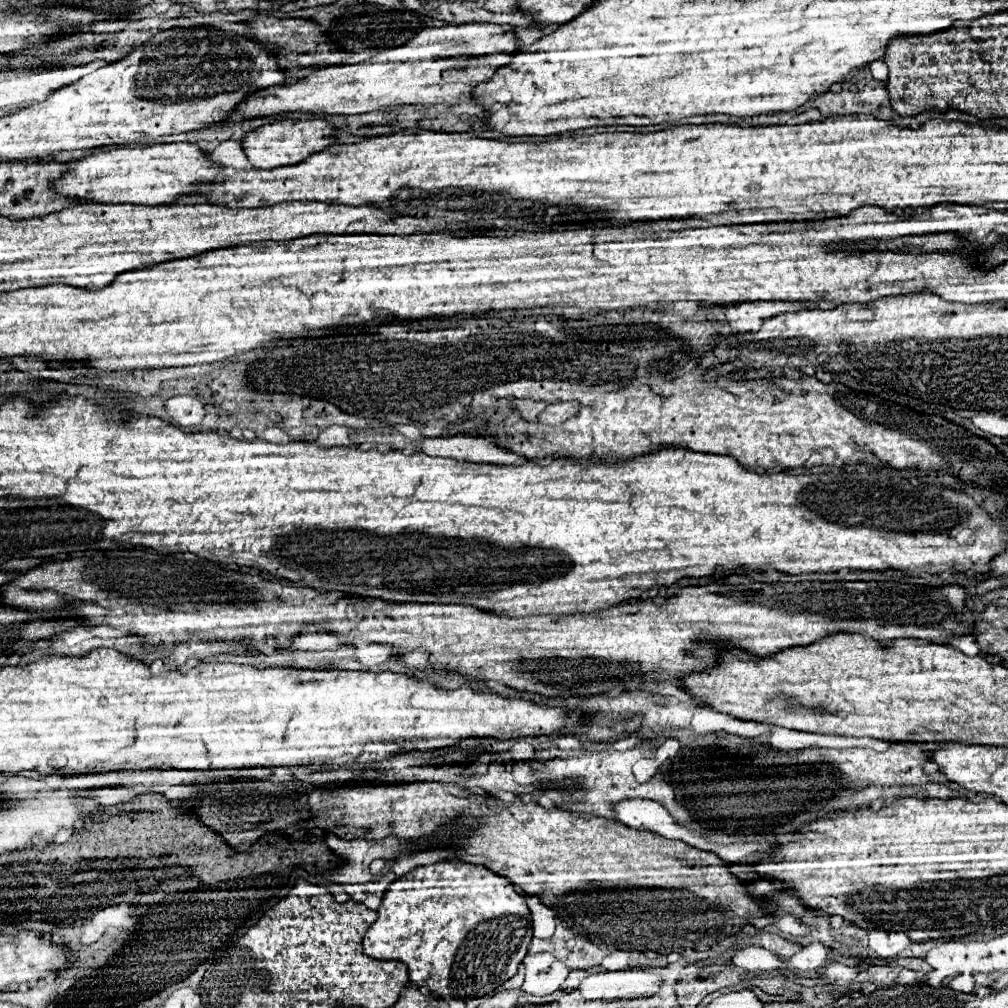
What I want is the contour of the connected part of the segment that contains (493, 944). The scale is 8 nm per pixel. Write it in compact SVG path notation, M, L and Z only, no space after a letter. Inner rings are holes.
M457 858L419 866L409 876L391 882L377 912L379 918L363 938L365 954L379 960L405 962L409 968L409 980L419 988L427 986L433 996L439 998L469 1000L491 994L517 974L517 966L525 958L533 938L531 912L525 896L515 892L509 878L499 876L485 866L467 864Z

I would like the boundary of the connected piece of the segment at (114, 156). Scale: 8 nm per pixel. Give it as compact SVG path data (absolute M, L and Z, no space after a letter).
M153 144L153 146L119 146L119 148L107 148L93 152L89 156L83 156L79 160L71 160L65 164L67 170L61 174L59 180L51 182L51 190L59 192L61 196L67 196L71 200L87 200L87 202L109 202L109 204L171 204L175 198L189 194L191 184L195 182L209 182L217 180L219 168L207 160L203 150L199 150L195 144Z

